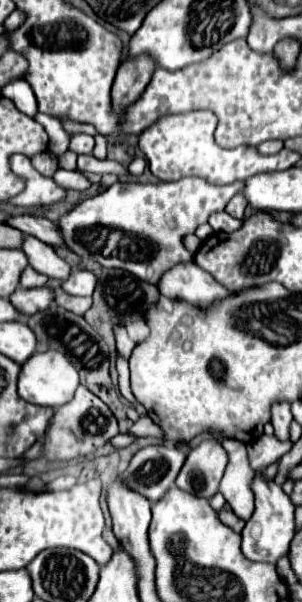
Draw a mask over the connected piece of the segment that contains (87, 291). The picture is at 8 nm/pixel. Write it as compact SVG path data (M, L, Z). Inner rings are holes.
M78 270L68 280L62 282L62 290L72 296L92 296L94 288L96 288L96 276L88 270Z

